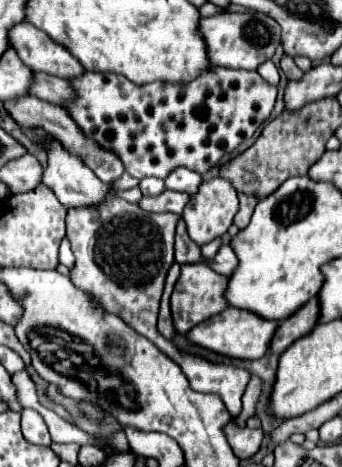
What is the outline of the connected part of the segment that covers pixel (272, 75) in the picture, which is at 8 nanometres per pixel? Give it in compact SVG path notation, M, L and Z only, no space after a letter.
M265 61L265 65L261 65L261 67L257 69L257 73L259 73L265 81L269 81L271 85L277 85L277 83L279 83L279 69L273 65L273 61Z

